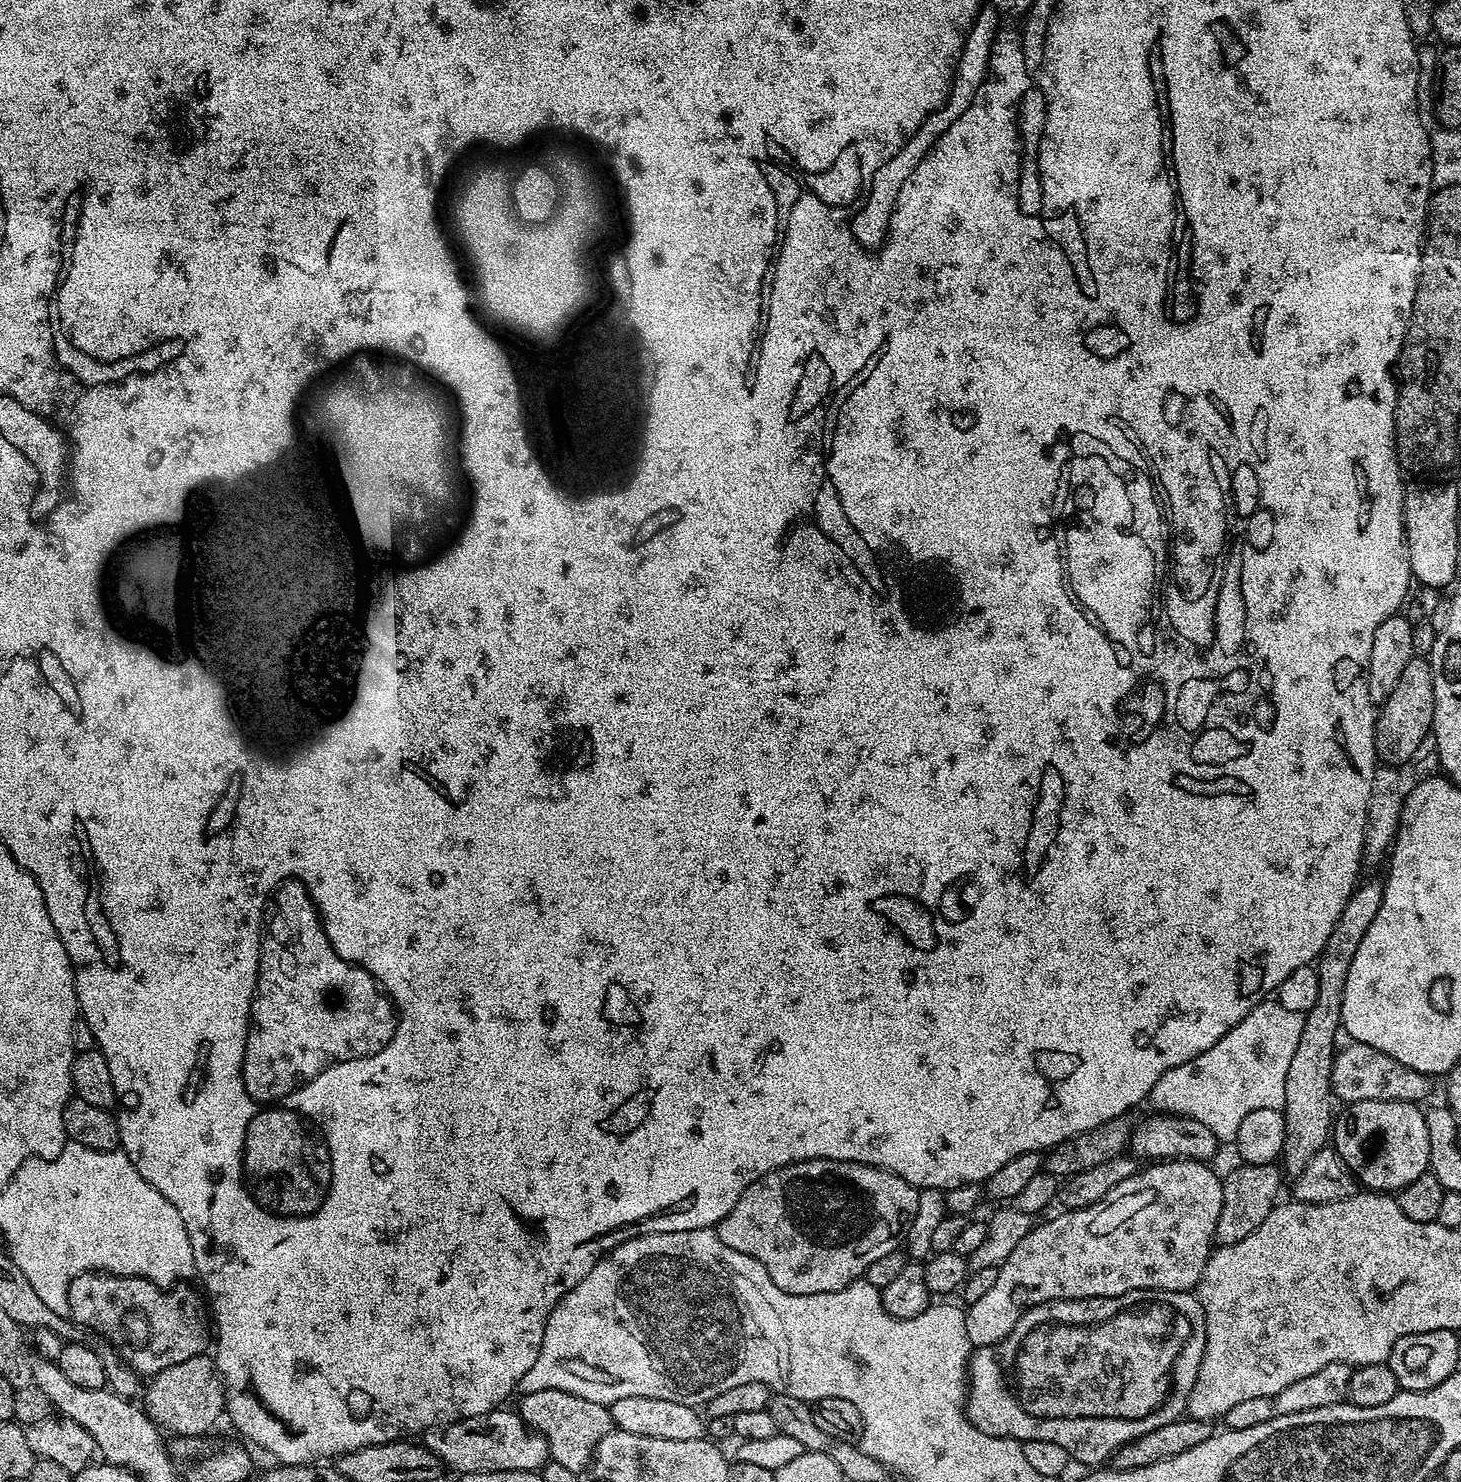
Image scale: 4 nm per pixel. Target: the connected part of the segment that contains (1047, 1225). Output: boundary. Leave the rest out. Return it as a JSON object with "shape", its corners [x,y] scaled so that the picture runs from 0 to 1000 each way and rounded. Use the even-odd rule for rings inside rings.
{"shape":[[[821,783],[789,784],[781,787],[773,795],[771,795],[771,798],[765,798],[765,800],[762,800],[762,803],[760,803],[760,806],[757,806],[757,808],[749,811],[749,814],[726,816],[723,817],[724,819],[721,823],[713,823],[704,831],[702,835],[700,835],[700,838],[697,838],[697,841],[694,841],[691,849],[689,849],[683,854],[682,862],[680,864],[680,868],[678,868],[677,872],[673,876],[669,876],[669,879],[662,881],[658,888],[658,895],[663,901],[663,908],[668,910],[679,909],[683,905],[690,902],[691,897],[694,897],[694,895],[697,895],[701,885],[704,885],[706,883],[711,880],[718,880],[720,877],[743,877],[752,874],[767,874],[771,872],[778,872],[785,869],[791,869],[794,872],[816,872],[821,867],[823,857],[825,857],[825,852],[831,844],[834,819],[836,819],[836,800],[838,798],[834,793],[832,794],[831,789],[827,787],[830,787]]]}

